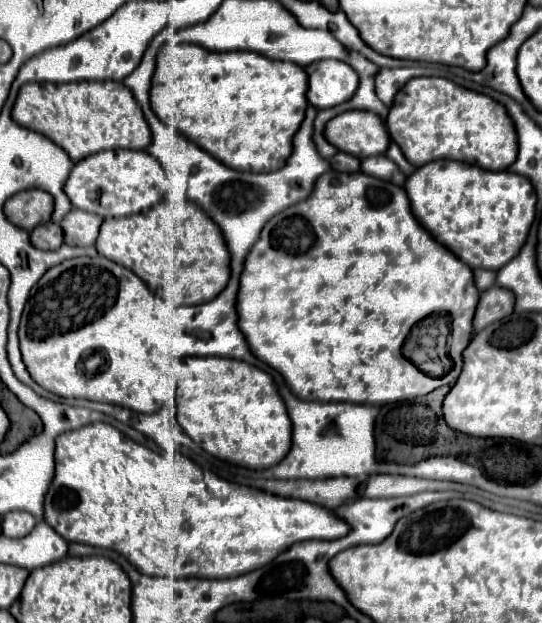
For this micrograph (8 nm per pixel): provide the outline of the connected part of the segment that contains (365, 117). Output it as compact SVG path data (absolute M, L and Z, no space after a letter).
M345 111L325 125L325 139L357 159L385 153L389 145L381 119L371 111Z

